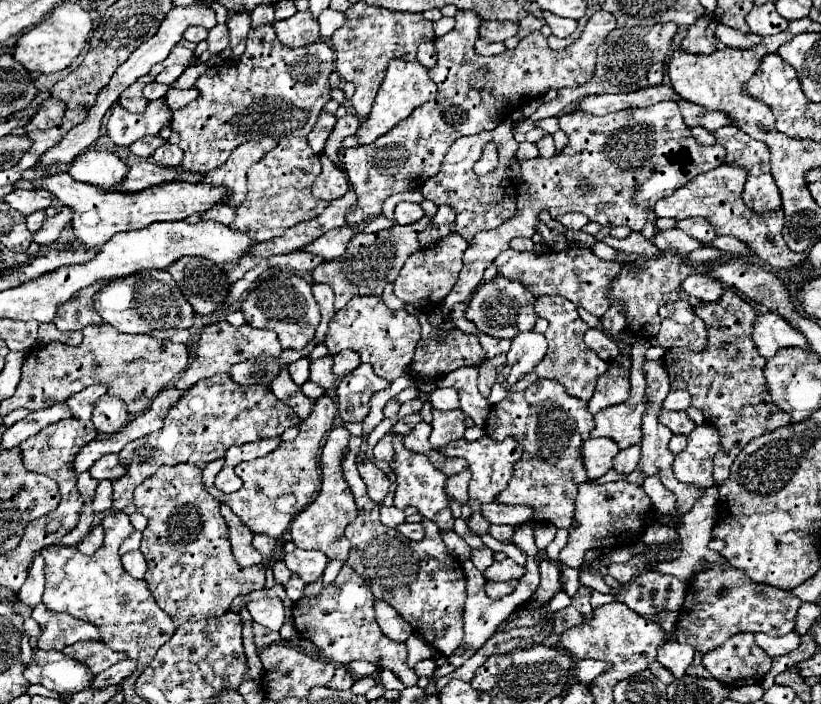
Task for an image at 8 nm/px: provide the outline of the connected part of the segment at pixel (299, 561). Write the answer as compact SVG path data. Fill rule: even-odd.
M295 548L291 554L285 554L283 562L305 584L315 582L323 574L323 570L327 566L327 558L323 556L323 552L317 552L317 550L299 550L299 548Z

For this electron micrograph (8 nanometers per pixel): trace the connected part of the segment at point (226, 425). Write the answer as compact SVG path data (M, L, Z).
M217 374L199 380L187 394L167 412L161 430L133 440L121 450L121 460L129 462L129 472L113 482L113 510L121 512L133 502L133 490L145 478L153 476L161 466L175 466L181 462L207 466L211 460L223 458L227 448L257 442L269 436L283 434L285 428L297 426L297 414L285 406L269 388L241 388L227 374Z

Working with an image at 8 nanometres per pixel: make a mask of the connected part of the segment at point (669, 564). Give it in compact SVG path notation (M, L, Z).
M711 486L711 488L707 488L697 498L697 502L693 504L693 508L681 516L681 520L677 524L677 534L679 534L679 544L681 544L679 554L675 554L673 558L665 556L665 554L657 556L657 560L653 564L653 568L657 572L661 572L661 574L673 574L673 576L677 576L683 582L689 582L693 578L693 572L699 570L701 560L707 560L707 562L725 562L725 558L721 558L717 552L713 552L713 550L707 548L707 544L711 540L711 536L709 536L711 528L715 526L715 520L717 520L715 518L715 504L717 504L717 486Z

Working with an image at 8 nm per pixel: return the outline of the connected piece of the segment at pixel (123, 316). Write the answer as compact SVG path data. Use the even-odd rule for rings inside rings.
M143 270L129 278L117 278L97 292L95 310L99 316L125 334L147 334L159 340L171 338L177 330L191 328L195 312L185 300L167 270Z

